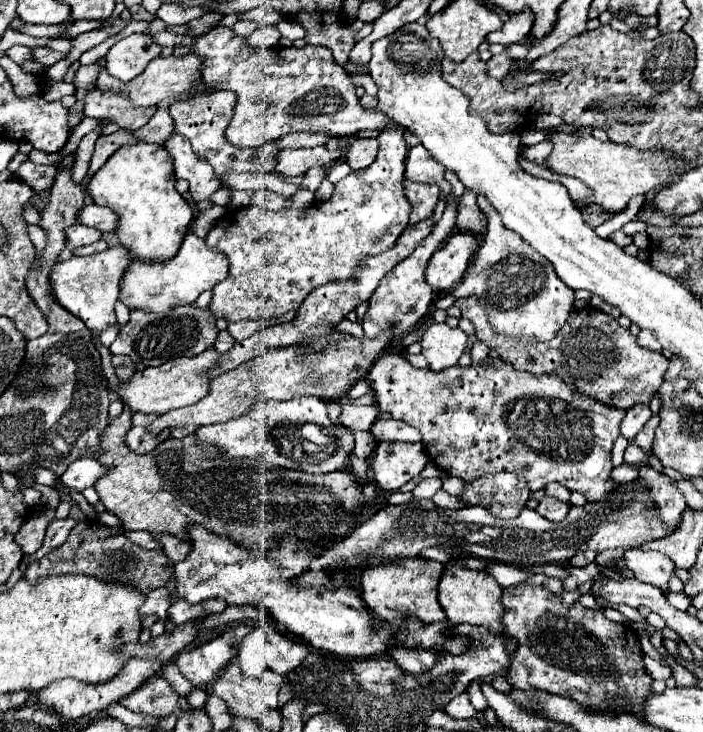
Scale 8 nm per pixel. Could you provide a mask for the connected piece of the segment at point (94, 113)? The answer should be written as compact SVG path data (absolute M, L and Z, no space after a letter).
M97 87L85 97L85 117L95 117L119 125L121 129L139 129L155 113L155 107L133 107L125 97L101 93Z

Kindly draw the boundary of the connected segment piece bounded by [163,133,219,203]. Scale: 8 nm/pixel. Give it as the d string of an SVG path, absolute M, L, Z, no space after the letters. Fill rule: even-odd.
M171 133L163 143L163 147L173 157L175 177L189 181L191 185L189 193L195 203L209 199L209 195L219 189L219 181L213 175L213 167L207 161L197 159L185 137L181 137L179 133Z

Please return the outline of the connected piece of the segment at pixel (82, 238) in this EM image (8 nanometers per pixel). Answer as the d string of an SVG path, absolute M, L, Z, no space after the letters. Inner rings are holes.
M77 223L77 225L71 225L71 227L65 229L65 237L67 237L67 243L65 243L65 249L59 253L57 261L71 259L71 257L73 257L73 251L75 251L77 247L91 245L93 241L99 241L99 239L101 239L101 231Z

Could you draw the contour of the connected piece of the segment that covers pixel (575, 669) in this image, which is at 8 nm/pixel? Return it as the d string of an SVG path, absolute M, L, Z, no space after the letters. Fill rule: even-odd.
M517 585L505 587L501 595L501 603L505 607L501 615L501 623L505 633L513 635L519 643L517 653L511 661L511 669L507 673L507 681L511 687L517 689L537 689L547 691L553 695L569 697L585 707L605 707L609 693L625 693L635 701L643 701L651 691L651 677L643 667L643 651L639 645L637 635L627 625L619 625L603 617L601 611L591 611L581 603L571 607L563 605L561 599L551 593L543 585Z

